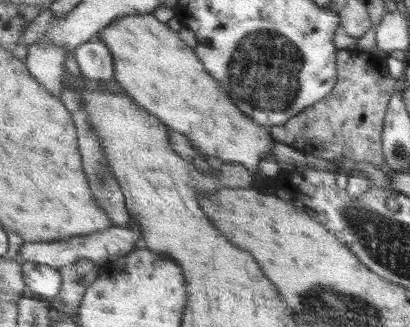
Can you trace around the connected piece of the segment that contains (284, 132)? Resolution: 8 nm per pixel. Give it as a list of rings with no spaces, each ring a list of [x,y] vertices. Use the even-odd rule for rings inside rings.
[[[360,49],[337,52],[337,84],[321,102],[305,108],[288,122],[270,129],[273,137],[294,149],[337,162],[350,159],[384,166],[384,126],[389,102],[394,94],[394,78],[388,74],[386,58]]]

